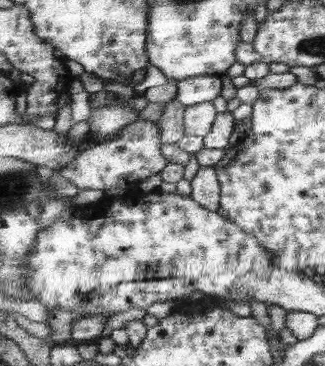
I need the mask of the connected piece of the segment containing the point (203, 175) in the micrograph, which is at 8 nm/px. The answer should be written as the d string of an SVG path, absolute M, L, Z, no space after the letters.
M213 166L200 167L191 181L191 197L205 208L221 211L221 185Z

